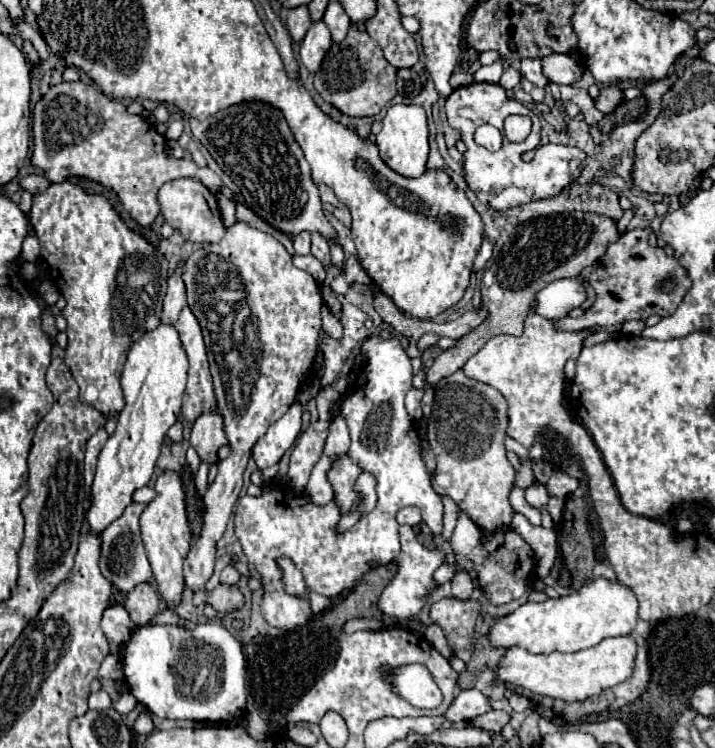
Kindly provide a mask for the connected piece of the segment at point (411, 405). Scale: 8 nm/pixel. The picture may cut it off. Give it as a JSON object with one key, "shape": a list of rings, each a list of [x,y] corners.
{"shape":[[[411,388],[407,392],[407,398],[405,398],[405,408],[409,412],[411,418],[415,420],[423,420],[423,412],[421,412],[421,396],[423,396],[423,390],[417,390],[417,388]]]}

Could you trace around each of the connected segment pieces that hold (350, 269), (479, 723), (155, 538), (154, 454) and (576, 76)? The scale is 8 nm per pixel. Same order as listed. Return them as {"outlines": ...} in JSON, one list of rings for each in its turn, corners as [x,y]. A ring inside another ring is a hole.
{"outlines":[[[[357,256],[347,258],[347,270],[345,270],[347,282],[359,282],[359,284],[373,284],[373,280],[367,276],[367,272],[361,268]]],[[[491,710],[475,720],[471,720],[469,724],[471,726],[477,726],[477,728],[483,728],[483,730],[493,730],[493,732],[501,732],[501,728],[509,722],[509,714],[503,712],[503,710]]],[[[163,472],[155,482],[155,492],[157,496],[149,502],[149,506],[141,514],[141,536],[147,550],[147,558],[153,568],[159,594],[169,608],[175,608],[181,602],[181,594],[185,588],[183,560],[189,552],[189,540],[191,540],[191,530],[189,530],[187,514],[185,514],[185,492],[183,492],[183,482],[179,474]]],[[[159,326],[143,334],[131,346],[121,376],[125,408],[117,416],[117,430],[109,436],[99,454],[91,486],[91,508],[87,518],[93,532],[103,532],[115,518],[119,518],[125,506],[131,504],[131,494],[149,482],[167,430],[177,422],[181,412],[187,366],[187,356],[173,326]]],[[[551,54],[543,58],[543,72],[549,82],[555,84],[575,84],[583,76],[579,62],[569,54]]]]}

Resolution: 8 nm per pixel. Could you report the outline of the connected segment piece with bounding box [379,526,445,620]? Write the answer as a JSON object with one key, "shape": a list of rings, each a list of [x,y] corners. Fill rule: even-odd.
{"shape":[[[403,526],[401,528],[401,554],[395,560],[397,564],[397,576],[393,578],[393,582],[383,590],[381,598],[379,598],[379,608],[399,620],[405,618],[413,618],[421,612],[421,608],[425,606],[429,594],[437,588],[435,580],[433,580],[433,572],[445,562],[443,552],[439,550],[429,550],[423,544],[419,544],[415,532],[411,526]]]}

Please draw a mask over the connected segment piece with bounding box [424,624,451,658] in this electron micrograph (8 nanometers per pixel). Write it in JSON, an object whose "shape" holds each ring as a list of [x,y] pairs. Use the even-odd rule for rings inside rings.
{"shape":[[[429,625],[424,633],[424,638],[434,648],[437,648],[437,650],[439,650],[439,652],[441,652],[445,658],[451,658],[451,650],[449,650],[449,645],[443,631],[438,625]]]}

